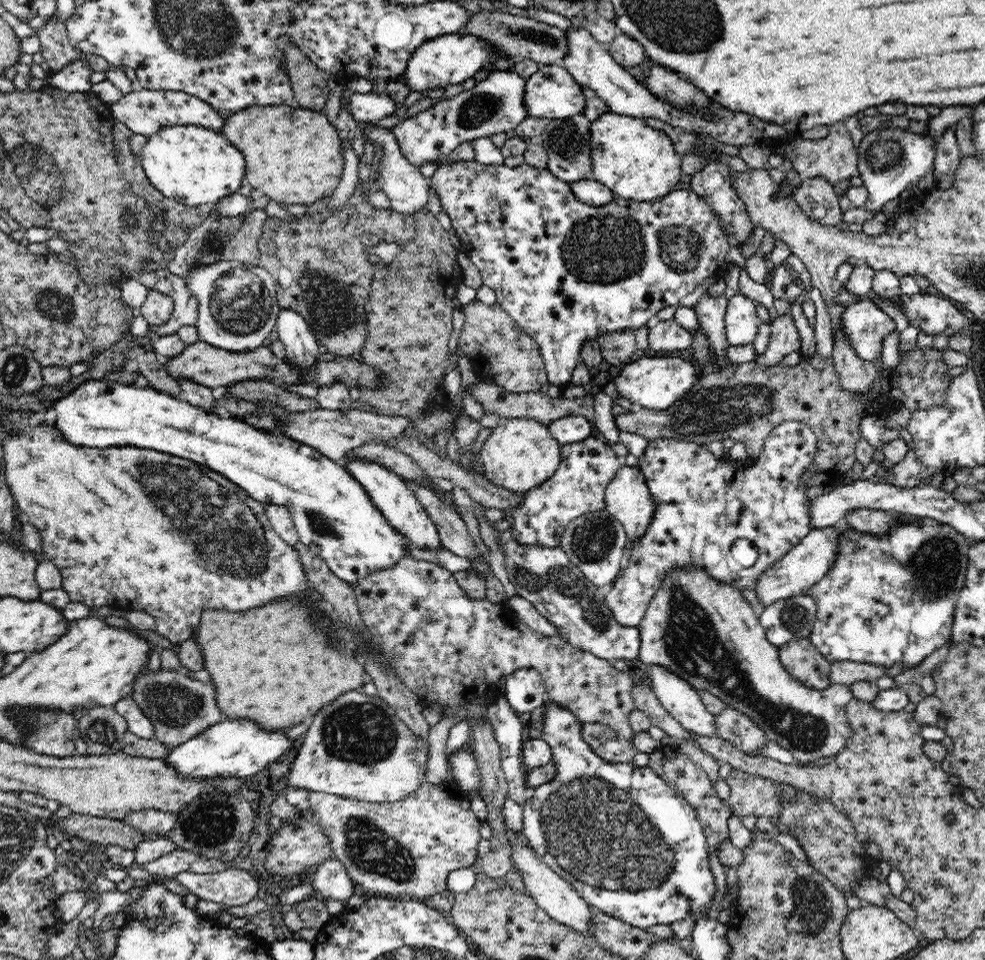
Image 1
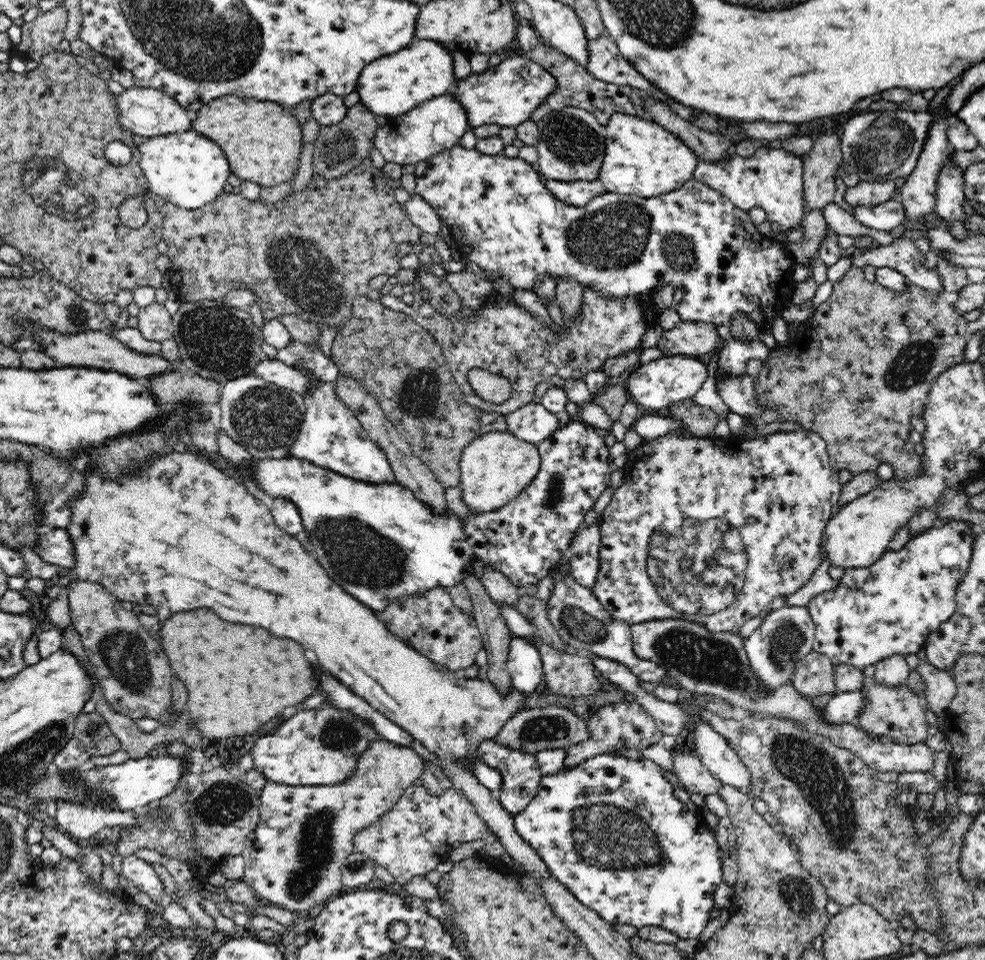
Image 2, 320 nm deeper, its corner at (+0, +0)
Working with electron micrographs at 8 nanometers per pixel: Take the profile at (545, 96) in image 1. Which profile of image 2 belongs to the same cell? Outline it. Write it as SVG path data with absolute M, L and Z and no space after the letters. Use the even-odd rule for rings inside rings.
M514 55L496 66L489 66L482 73L472 71L465 79L458 80L456 90L450 95L464 107L471 128L484 124L515 127L530 119L532 112L556 87L556 79L550 72L526 56Z

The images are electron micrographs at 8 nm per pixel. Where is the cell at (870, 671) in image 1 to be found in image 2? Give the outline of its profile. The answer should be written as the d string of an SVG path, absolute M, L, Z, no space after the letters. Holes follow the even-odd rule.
M921 663L916 670L927 679L929 693L926 708L943 714L957 694L954 679L948 671L939 670L932 664Z

